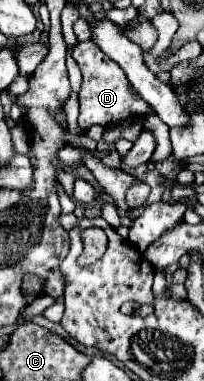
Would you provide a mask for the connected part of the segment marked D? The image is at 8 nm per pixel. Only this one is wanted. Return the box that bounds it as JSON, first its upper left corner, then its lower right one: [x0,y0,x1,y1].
[73,41,153,133]

